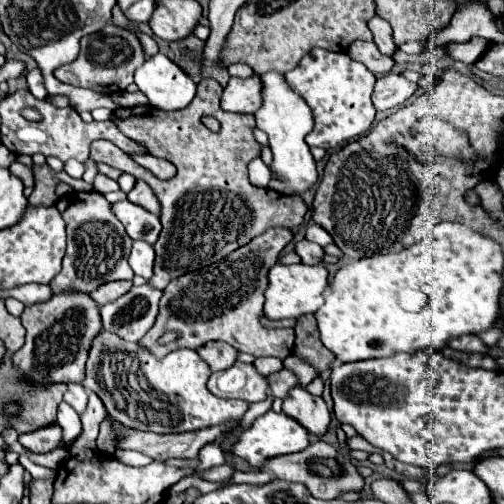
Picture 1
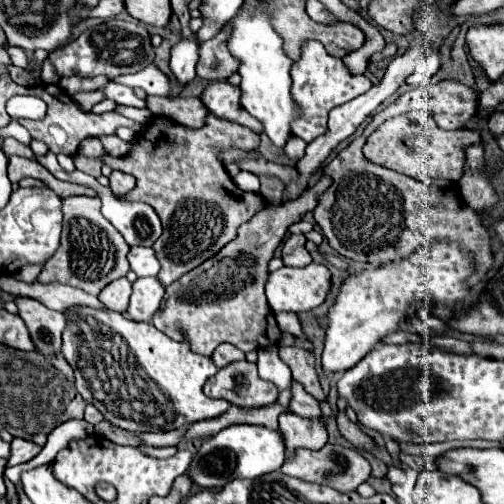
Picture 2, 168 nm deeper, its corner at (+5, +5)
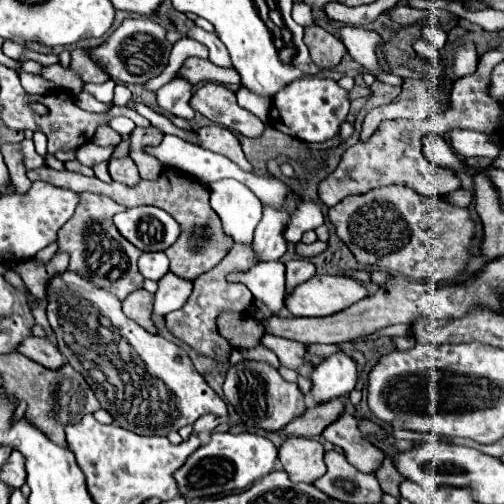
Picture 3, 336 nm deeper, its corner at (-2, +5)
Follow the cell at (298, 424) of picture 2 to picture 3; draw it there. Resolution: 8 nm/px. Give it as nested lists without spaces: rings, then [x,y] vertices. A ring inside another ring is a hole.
[[[288,437],[280,447],[280,463],[296,483],[312,483],[314,477],[322,477],[324,447],[308,437]]]

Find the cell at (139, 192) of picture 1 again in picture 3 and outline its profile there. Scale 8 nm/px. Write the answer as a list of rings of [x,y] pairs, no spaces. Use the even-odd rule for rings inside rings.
[[[124,157],[124,159],[110,159],[110,175],[114,181],[118,183],[124,183],[124,185],[138,185],[140,183],[140,173],[138,173],[138,167],[136,163],[130,159],[130,157]]]

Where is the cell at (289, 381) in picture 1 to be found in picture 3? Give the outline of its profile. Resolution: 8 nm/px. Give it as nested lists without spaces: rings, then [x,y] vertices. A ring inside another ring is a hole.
[[[342,413],[334,423],[330,423],[322,431],[322,437],[340,447],[360,471],[376,471],[384,459],[382,451],[376,445],[362,439],[356,419],[348,413]]]

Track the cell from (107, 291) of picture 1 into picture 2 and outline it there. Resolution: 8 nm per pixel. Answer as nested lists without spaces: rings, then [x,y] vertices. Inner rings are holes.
[[[123,277],[123,279],[109,283],[109,287],[105,287],[101,291],[99,299],[107,309],[125,313],[127,307],[129,307],[129,293],[131,293],[131,283],[129,283],[129,279]]]

